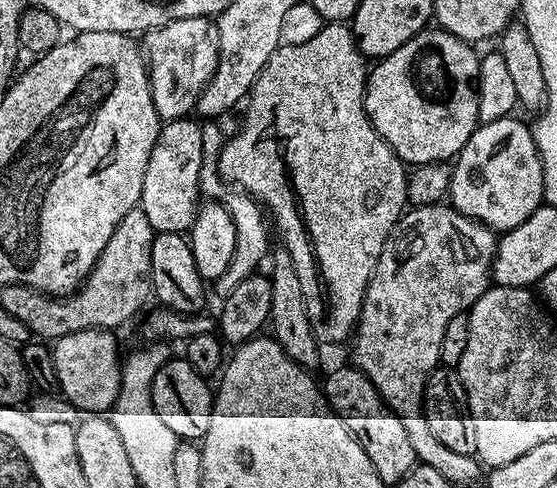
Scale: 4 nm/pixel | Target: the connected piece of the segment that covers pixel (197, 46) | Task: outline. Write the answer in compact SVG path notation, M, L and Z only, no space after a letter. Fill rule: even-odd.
M201 16L180 18L153 28L145 33L144 55L150 74L152 102L156 106L159 121L189 117L195 111L200 94L218 69L220 41L217 23L209 16Z

